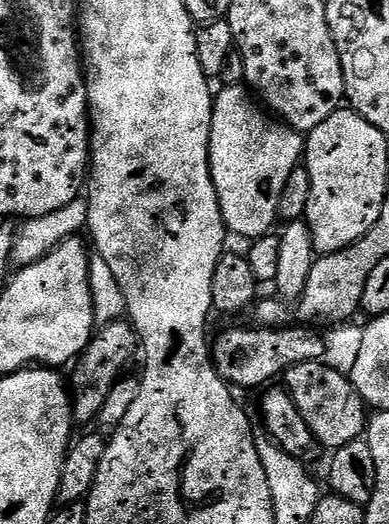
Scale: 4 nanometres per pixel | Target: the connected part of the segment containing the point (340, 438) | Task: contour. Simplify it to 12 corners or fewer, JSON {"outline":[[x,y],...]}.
{"outline":[[304,362],[284,387],[323,449],[365,437],[368,405],[345,371]]}

